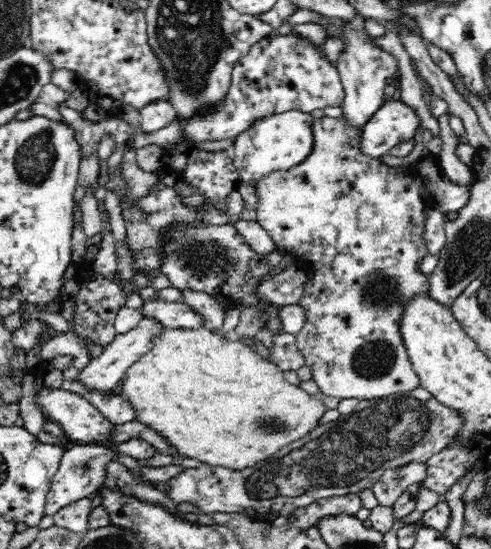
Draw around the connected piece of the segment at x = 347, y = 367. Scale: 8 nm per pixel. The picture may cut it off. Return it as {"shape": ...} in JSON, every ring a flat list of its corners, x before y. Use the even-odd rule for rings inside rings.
{"shape":[[323,116,320,119,313,119,312,125,313,144,309,154,302,162,297,163,287,170,271,171,268,175,263,175,253,184,256,190,256,220,270,235,279,249,284,253,295,255,297,261,304,267,304,272,308,274,306,283,306,295,298,303,306,310,306,323,297,333,298,346,304,354,305,365,312,369,312,379,318,387,318,391,328,397,340,399,355,397,359,400,373,400,374,398,384,398,387,395,399,394,414,391,420,386,420,378,413,370,410,358,404,347,400,330,399,319,402,305,412,294,426,292,429,289,427,281,428,274,420,271,420,261,428,254,426,246,422,241,423,219,426,213,432,209,431,197,427,191,426,183,422,175,410,177,395,171,395,167,384,164,380,158,374,158,363,152,362,132,360,126,352,126,344,116,337,118]]}

